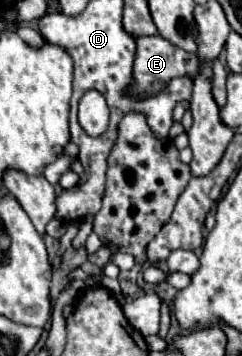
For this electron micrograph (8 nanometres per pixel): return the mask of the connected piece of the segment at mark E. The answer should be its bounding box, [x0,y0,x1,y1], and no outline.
[126,37,196,99]

